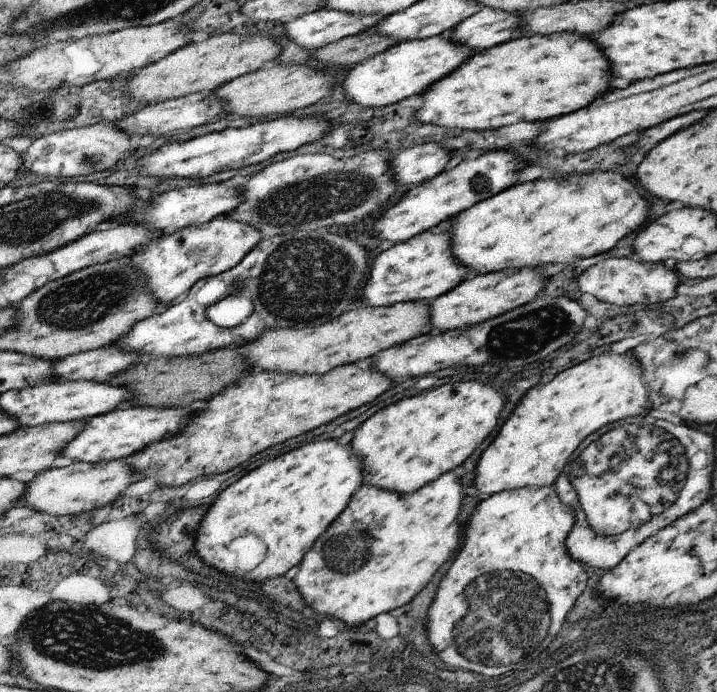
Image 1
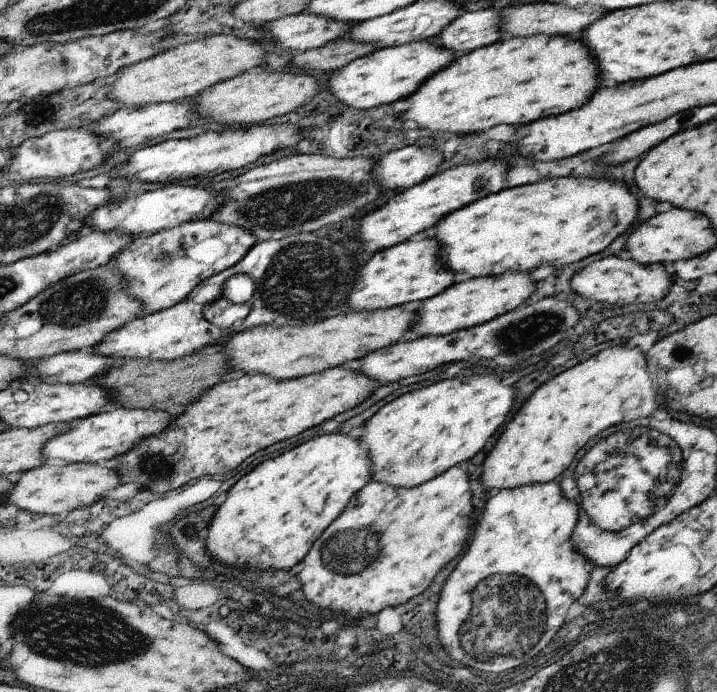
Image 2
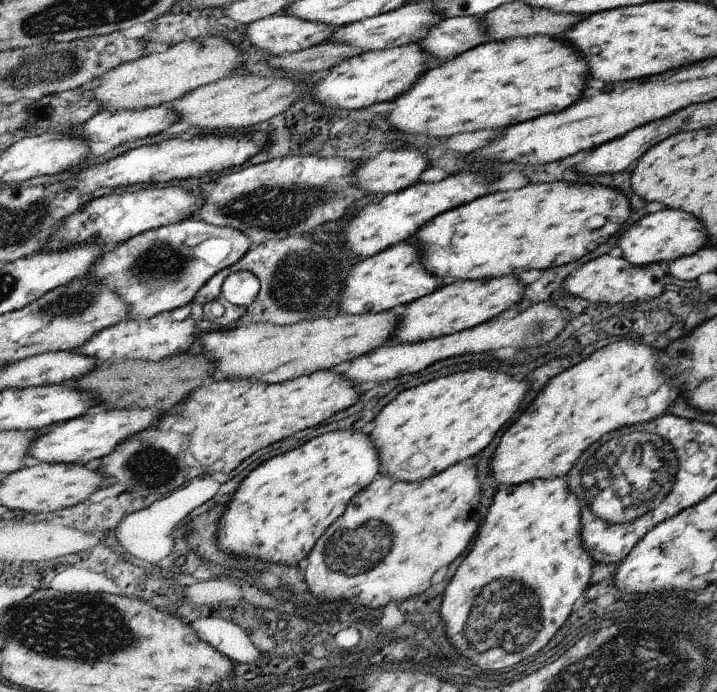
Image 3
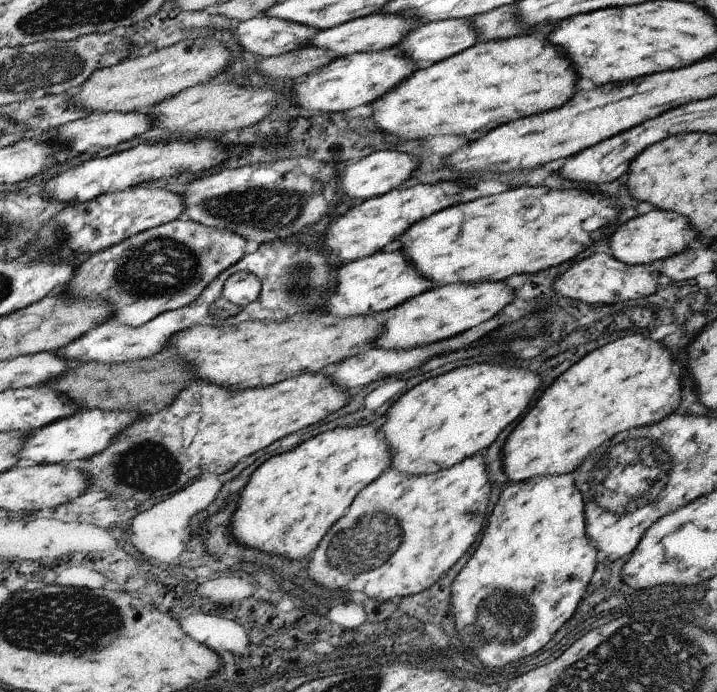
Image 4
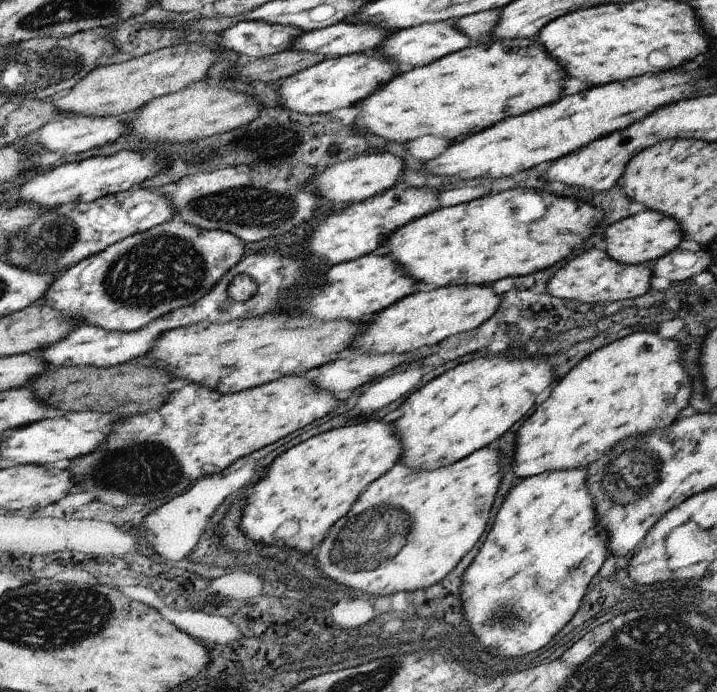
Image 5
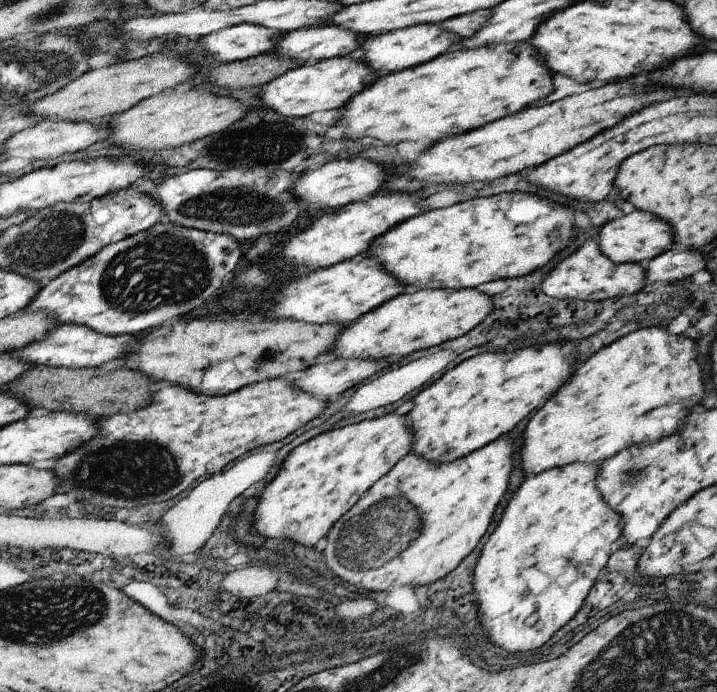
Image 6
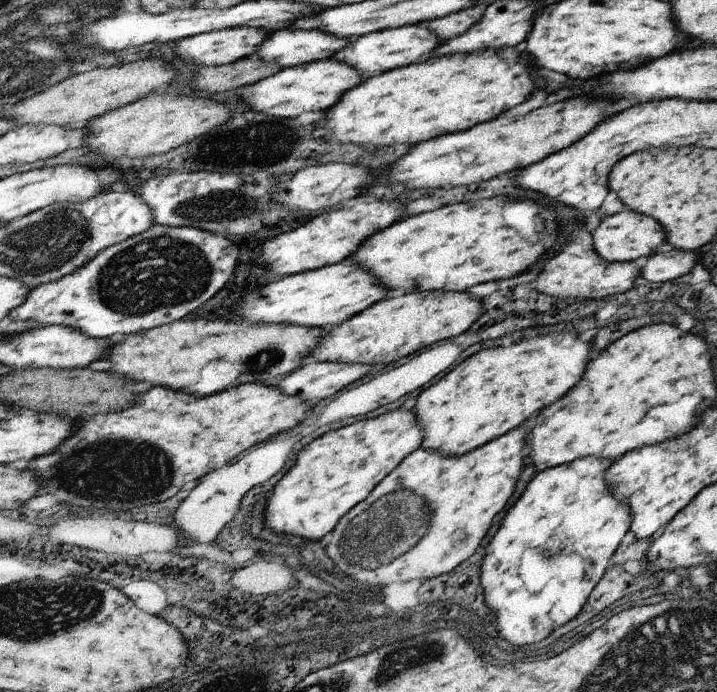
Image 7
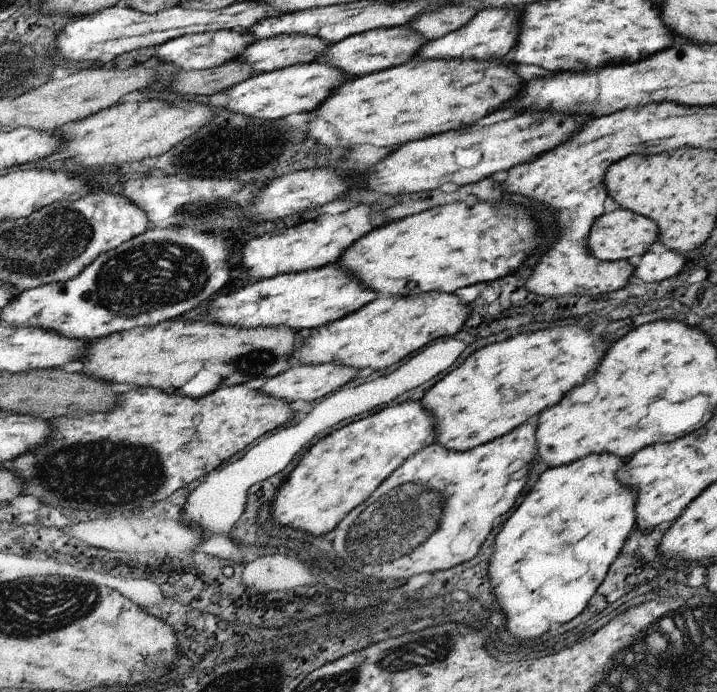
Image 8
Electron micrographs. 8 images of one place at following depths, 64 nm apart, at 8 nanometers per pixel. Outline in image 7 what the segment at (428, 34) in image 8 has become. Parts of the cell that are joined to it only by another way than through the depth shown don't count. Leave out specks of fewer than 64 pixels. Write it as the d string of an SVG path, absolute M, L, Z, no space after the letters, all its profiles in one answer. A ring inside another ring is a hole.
M477 4L432 21L425 21L424 24L437 36L446 40L462 35L471 25L479 22L484 15L484 10L483 4Z

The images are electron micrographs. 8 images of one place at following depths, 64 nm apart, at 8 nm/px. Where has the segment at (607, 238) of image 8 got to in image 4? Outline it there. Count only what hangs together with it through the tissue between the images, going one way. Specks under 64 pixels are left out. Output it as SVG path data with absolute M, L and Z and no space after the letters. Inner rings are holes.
M655 209L648 214L630 218L616 230L609 239L612 256L625 265L657 264L664 259L680 254L688 249L689 243L697 239L696 231L690 226L689 220L672 211Z

